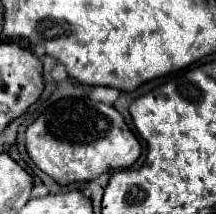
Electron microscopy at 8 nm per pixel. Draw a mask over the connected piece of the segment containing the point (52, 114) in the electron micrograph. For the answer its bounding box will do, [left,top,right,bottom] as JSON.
[24,99,142,185]

